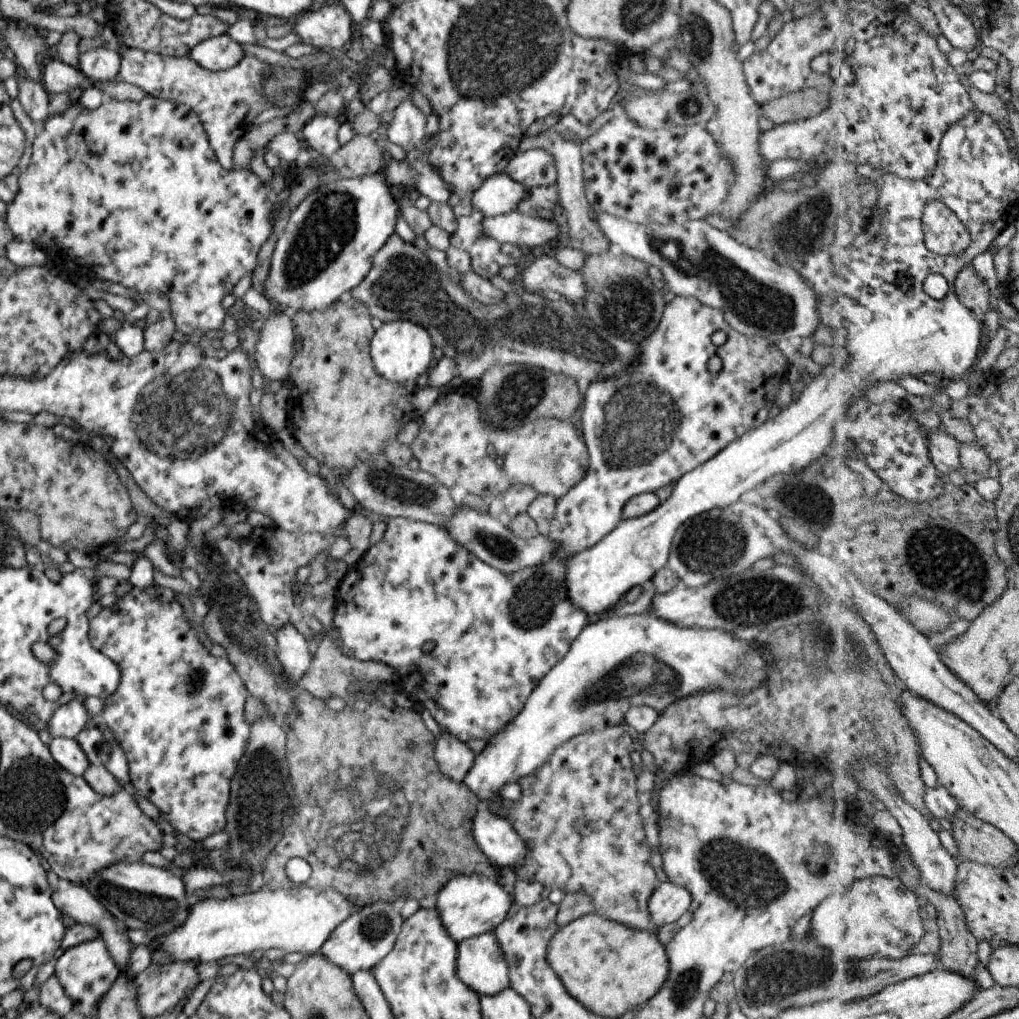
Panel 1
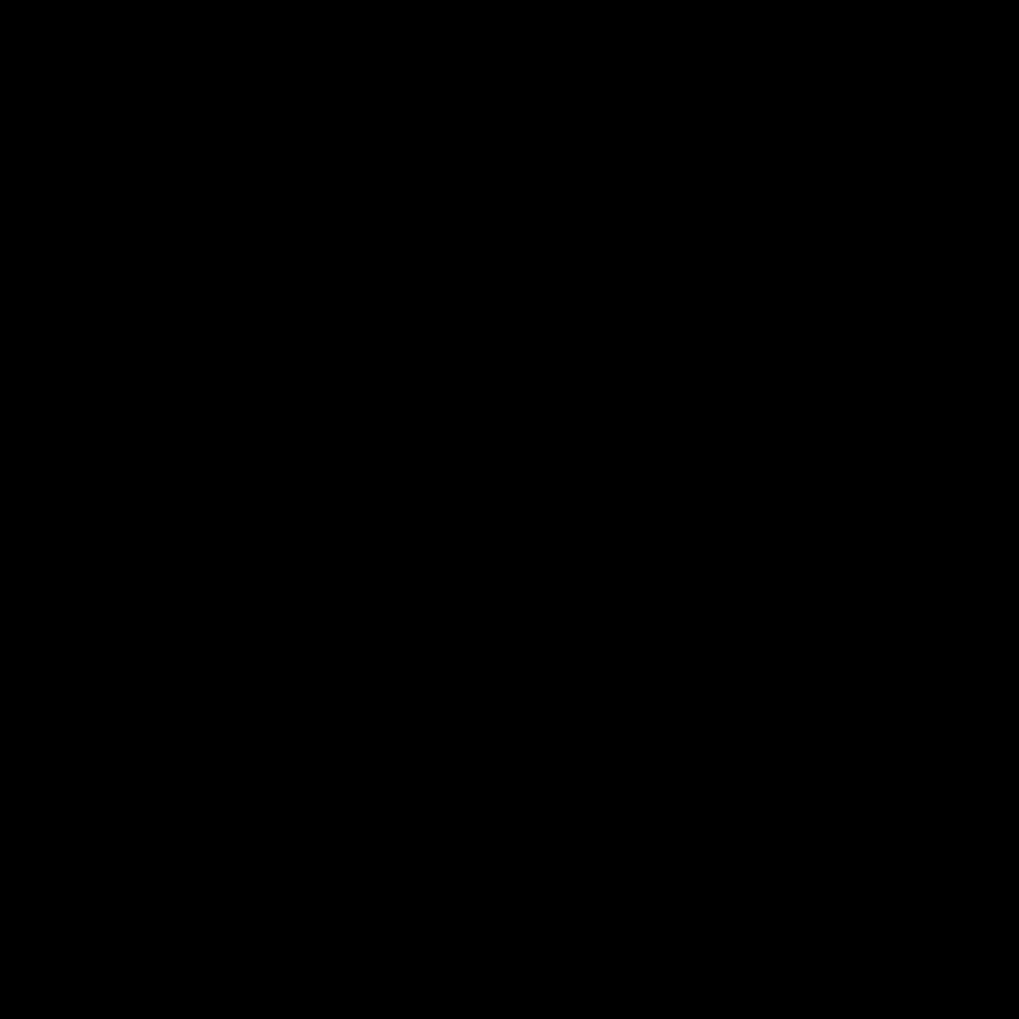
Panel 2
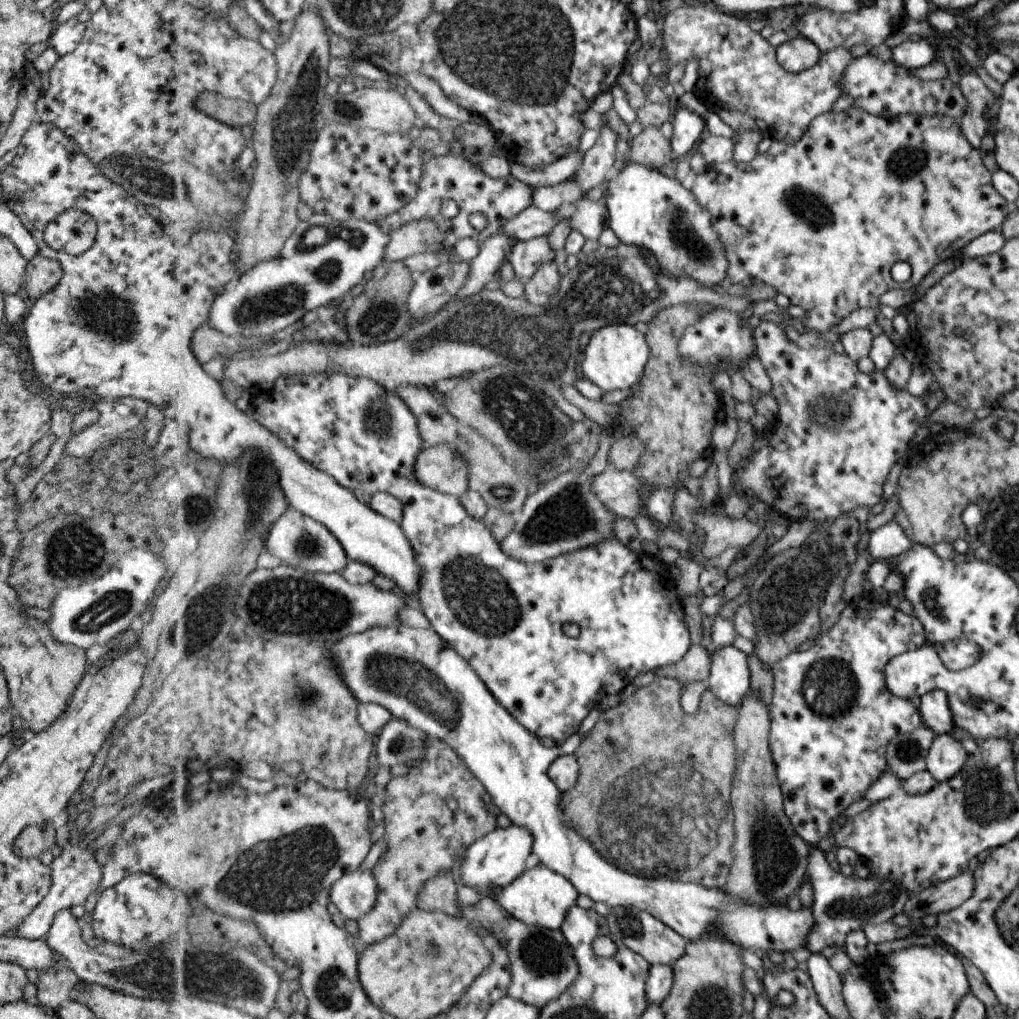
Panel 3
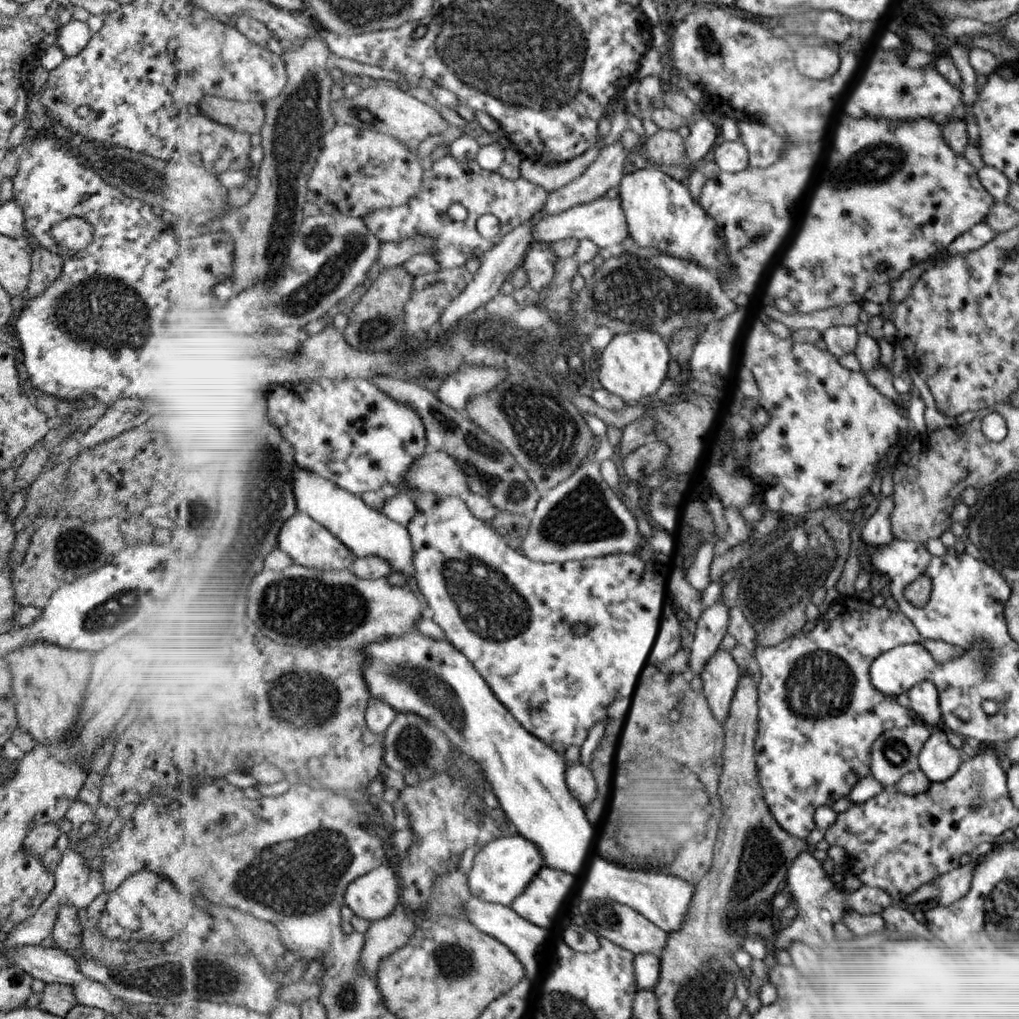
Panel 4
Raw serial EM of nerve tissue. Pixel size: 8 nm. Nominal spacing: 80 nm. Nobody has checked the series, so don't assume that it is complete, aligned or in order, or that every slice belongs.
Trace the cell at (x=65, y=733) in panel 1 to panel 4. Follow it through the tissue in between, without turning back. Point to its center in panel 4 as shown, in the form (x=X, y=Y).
(x=925, y=699)

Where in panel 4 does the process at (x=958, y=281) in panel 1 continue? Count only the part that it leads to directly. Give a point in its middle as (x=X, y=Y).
(x=46, y=267)

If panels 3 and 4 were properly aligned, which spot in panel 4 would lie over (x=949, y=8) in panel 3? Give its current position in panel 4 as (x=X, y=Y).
(x=929, y=1)

